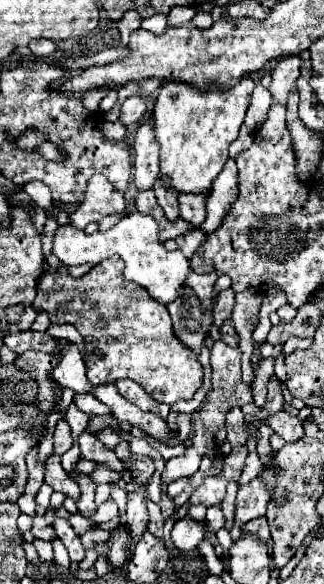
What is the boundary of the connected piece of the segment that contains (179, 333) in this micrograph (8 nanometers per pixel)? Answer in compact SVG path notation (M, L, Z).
M190 271L186 283L178 291L178 299L168 305L174 335L196 355L200 355L202 341L212 325L212 293L216 279L216 273L198 275Z

